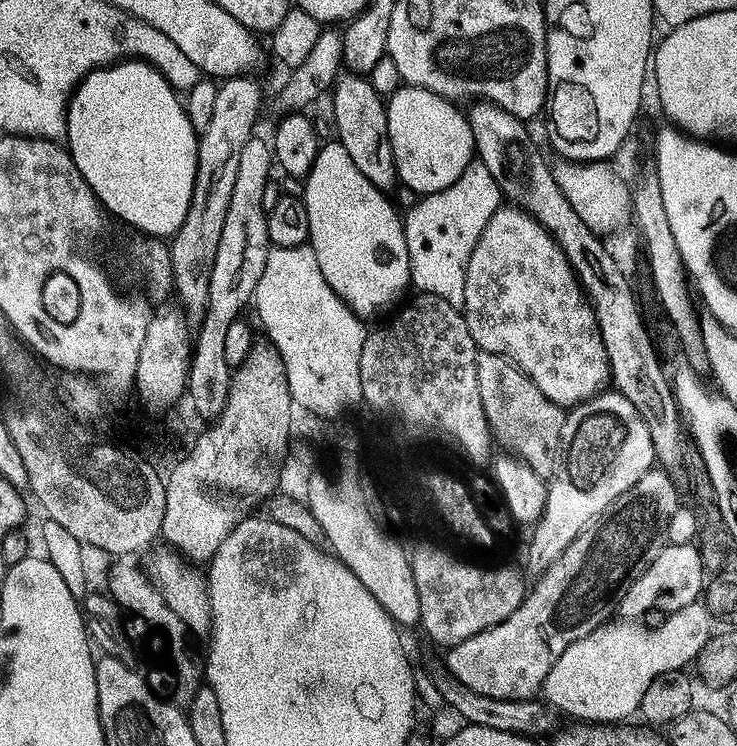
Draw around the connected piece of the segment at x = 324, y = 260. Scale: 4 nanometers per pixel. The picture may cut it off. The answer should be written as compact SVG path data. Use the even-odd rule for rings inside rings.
M339 142L331 143L321 143L314 166L303 181L302 199L310 218L308 239L318 258L318 270L322 270L322 278L326 278L329 286L357 316L369 318L386 311L404 291L409 291L412 275L404 237L404 221L401 213L396 213L395 206L388 201L389 197L378 186L374 186L374 182L370 182L370 178L366 178L358 166L354 166L350 154L346 154L346 146Z

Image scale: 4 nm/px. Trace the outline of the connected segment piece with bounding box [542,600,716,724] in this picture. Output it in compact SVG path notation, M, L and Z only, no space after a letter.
M702 600L669 613L664 626L656 629L648 628L638 620L620 619L601 624L555 657L542 689L543 699L550 706L552 704L578 722L623 723L639 711L650 682L677 673L686 664L693 663L716 627L707 603Z

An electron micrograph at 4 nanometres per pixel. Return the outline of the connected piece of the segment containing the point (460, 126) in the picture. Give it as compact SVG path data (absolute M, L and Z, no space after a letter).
M401 86L398 91L387 97L388 137L394 150L396 163L396 179L405 184L415 194L427 194L446 190L466 170L466 166L474 158L474 134L468 125L467 115L459 112L457 105L447 96L440 96L425 88Z

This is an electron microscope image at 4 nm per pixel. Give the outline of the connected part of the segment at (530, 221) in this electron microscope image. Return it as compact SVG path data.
M501 206L490 222L486 222L486 230L482 230L482 238L478 238L474 254L470 254L466 302L462 311L477 349L508 357L534 381L546 398L550 398L550 402L571 410L605 391L610 380L608 354L594 310L568 265L564 251L530 213L515 206Z

